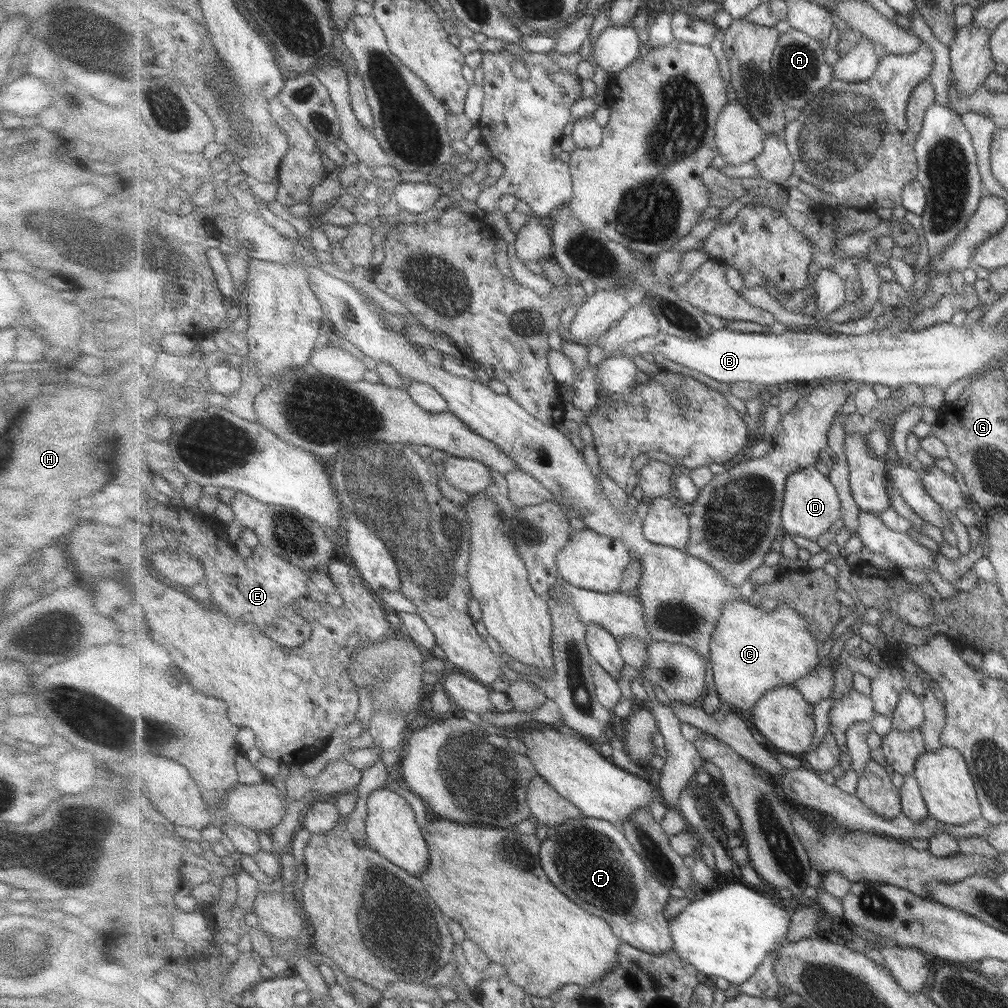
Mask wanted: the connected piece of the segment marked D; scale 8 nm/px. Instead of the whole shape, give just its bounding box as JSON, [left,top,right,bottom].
[782,466,843,541]

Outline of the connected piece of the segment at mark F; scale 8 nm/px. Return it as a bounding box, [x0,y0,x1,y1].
[540,815,674,954]

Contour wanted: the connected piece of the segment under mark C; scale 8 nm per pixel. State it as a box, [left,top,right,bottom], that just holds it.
[710,601,825,711]

